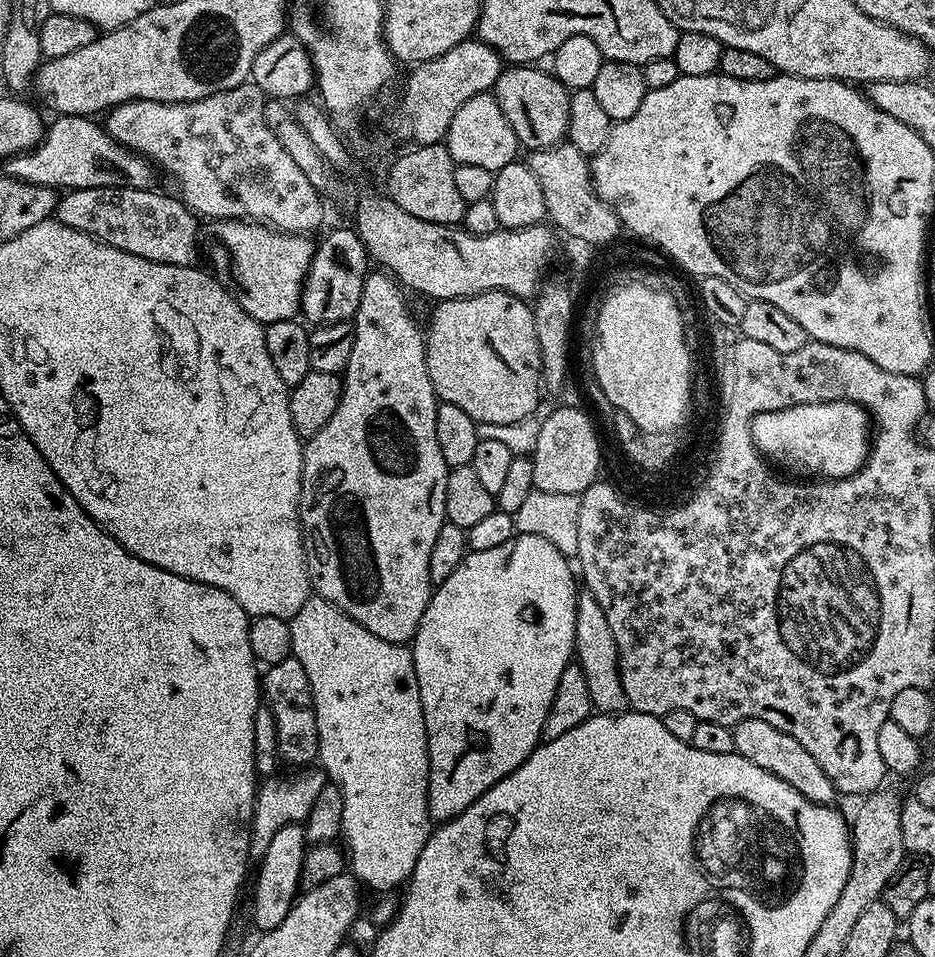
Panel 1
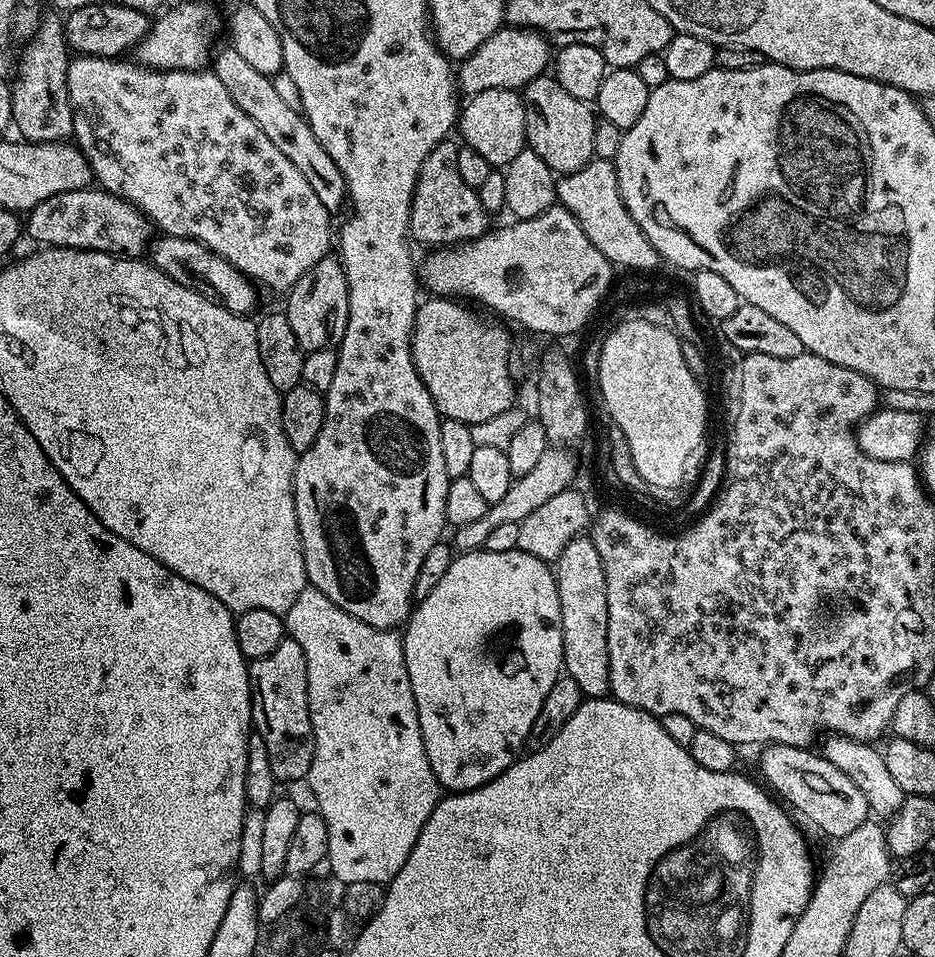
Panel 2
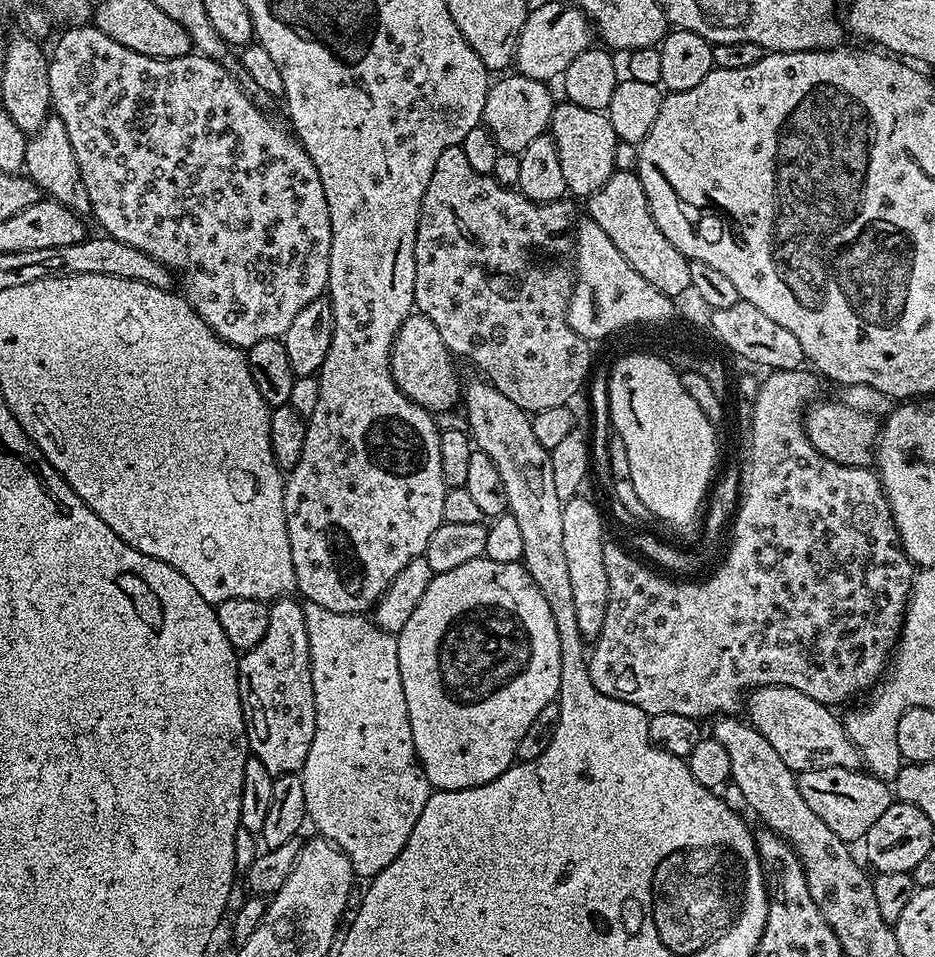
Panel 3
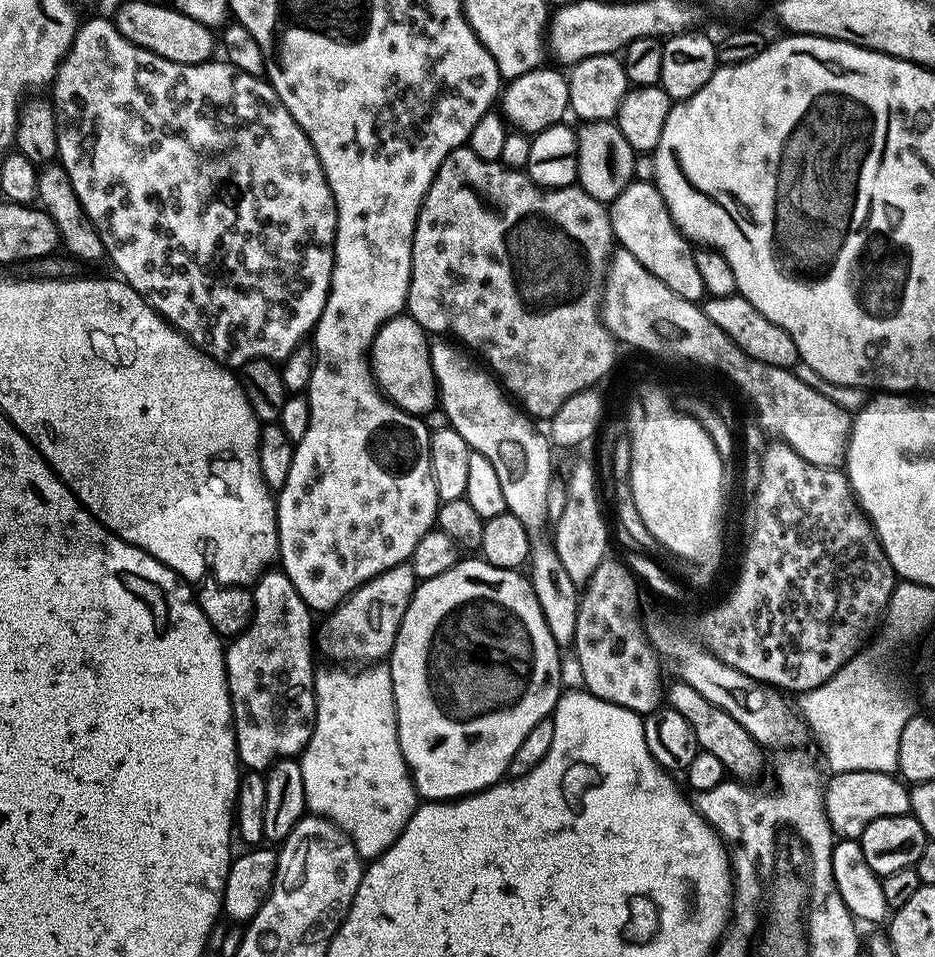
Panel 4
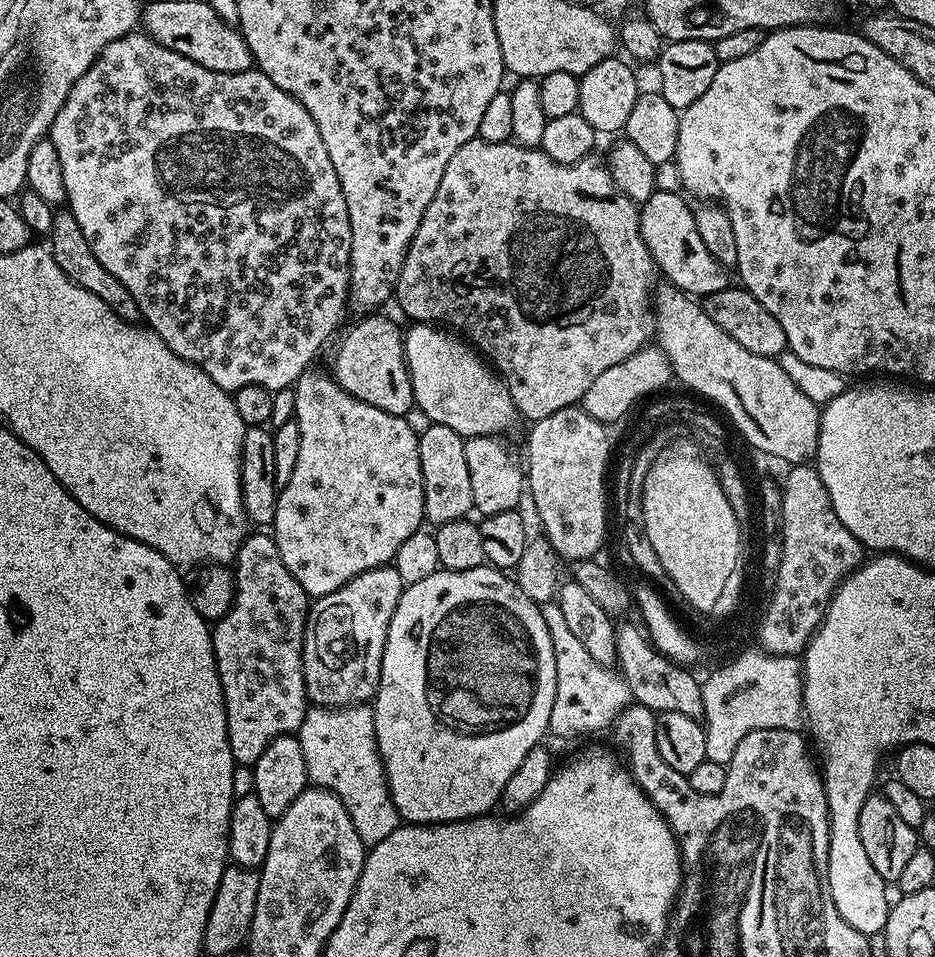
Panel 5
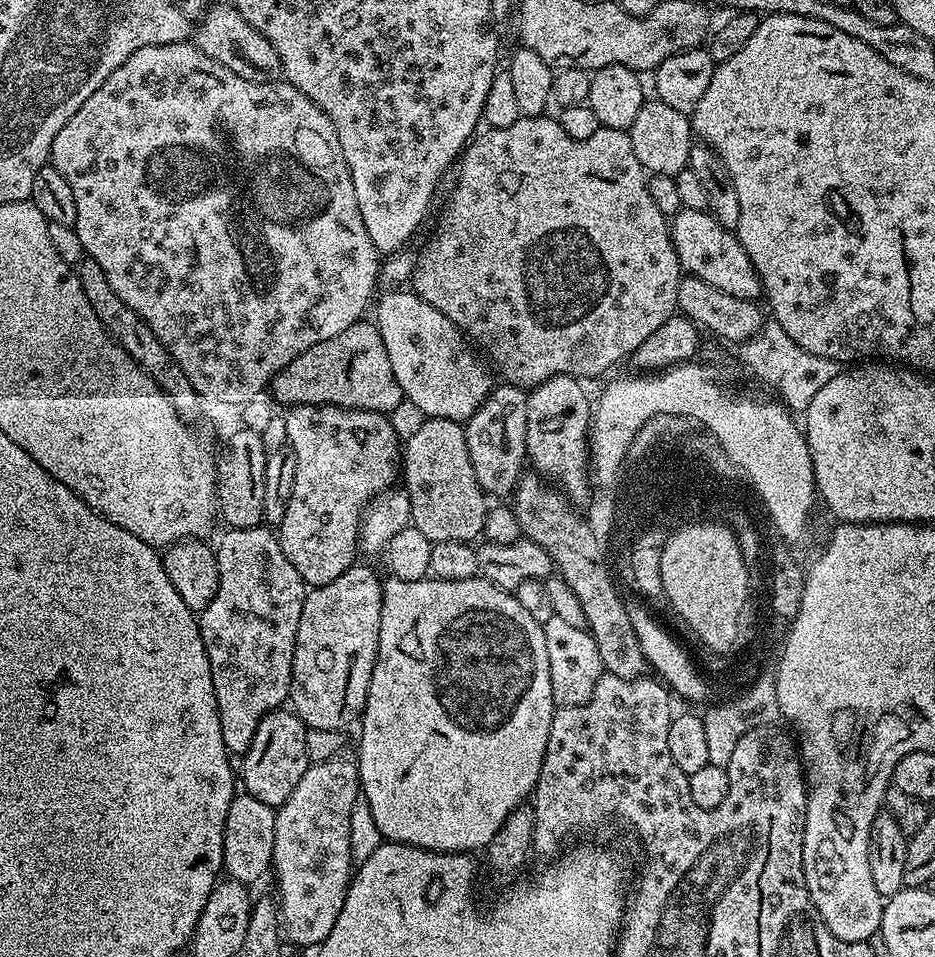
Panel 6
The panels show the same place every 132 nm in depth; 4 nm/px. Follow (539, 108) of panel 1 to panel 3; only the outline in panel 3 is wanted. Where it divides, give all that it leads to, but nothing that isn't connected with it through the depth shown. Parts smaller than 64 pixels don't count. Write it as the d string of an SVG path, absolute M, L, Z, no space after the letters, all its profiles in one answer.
M561 102L553 107L548 127L558 150L558 162L562 162L562 174L566 178L568 192L573 197L581 198L594 195L616 171L614 146L617 138L607 115L604 112L586 110L586 106Z

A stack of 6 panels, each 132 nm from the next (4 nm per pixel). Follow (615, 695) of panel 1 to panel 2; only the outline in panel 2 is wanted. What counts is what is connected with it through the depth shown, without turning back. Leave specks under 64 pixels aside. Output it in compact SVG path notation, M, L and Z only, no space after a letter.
M577 538L569 542L561 556L554 561L558 602L562 606L562 654L563 671L574 682L578 682L581 692L588 698L604 698L610 692L610 654L608 653L608 611L606 610L606 574L602 570L602 558L594 550L590 538Z

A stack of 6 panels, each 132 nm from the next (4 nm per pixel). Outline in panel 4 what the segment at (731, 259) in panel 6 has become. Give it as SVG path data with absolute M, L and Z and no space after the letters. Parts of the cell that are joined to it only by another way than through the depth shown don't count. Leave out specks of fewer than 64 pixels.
M633 179L632 183L626 186L626 190L618 194L618 198L610 201L608 217L612 222L615 243L623 251L634 254L634 258L638 258L638 262L642 262L642 266L646 266L646 270L650 270L650 274L658 278L658 282L666 282L666 286L670 286L674 294L687 300L700 302L705 299L702 273L694 262L693 245L676 227L655 183L647 184Z

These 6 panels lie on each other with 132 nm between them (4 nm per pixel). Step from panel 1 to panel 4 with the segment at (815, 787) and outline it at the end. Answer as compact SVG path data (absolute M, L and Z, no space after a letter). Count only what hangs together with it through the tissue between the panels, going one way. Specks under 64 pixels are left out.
M838 772L827 777L824 805L833 833L845 841L856 842L874 818L909 815L912 794L909 785L890 772Z

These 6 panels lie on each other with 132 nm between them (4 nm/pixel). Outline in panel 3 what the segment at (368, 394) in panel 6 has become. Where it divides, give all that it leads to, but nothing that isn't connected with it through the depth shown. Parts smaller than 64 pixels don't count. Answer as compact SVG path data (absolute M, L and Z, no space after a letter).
M413 311L408 315L393 335L390 350L392 381L398 386L400 395L433 414L448 412L461 403L462 383L456 374L455 363L457 361L442 342L438 330L434 330L434 322L421 312Z

